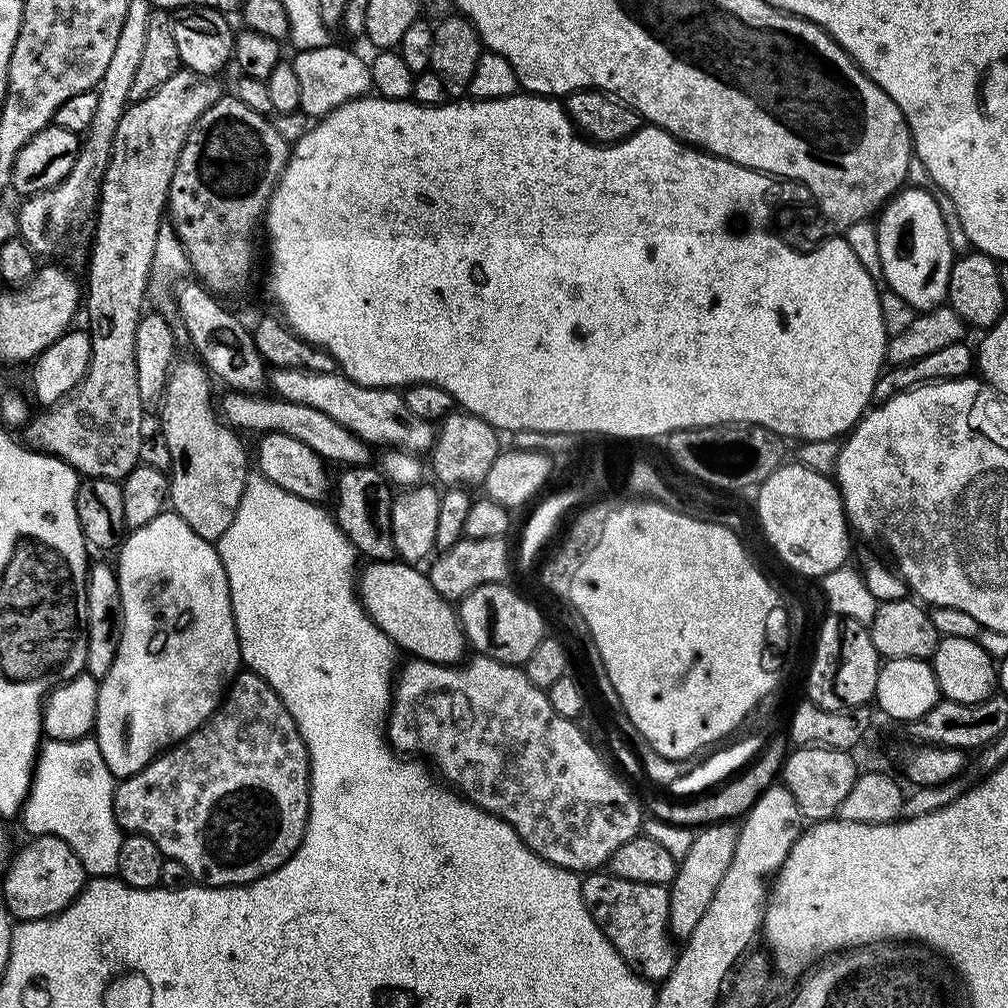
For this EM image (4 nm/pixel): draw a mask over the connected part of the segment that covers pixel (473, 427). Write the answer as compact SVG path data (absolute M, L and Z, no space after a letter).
M453 410L439 421L436 429L436 441L430 449L430 472L433 472L441 480L439 483L444 486L483 485L486 474L490 472L490 466L494 464L494 458L501 454L500 439L501 433L482 418L471 416L463 410Z

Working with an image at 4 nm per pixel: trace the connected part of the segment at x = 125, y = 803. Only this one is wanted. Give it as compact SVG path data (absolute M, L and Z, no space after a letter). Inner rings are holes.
M241 671L227 689L219 708L206 723L196 732L190 733L185 740L172 745L151 760L138 774L125 776L117 783L114 794L114 818L125 833L141 832L146 838L158 846L158 850L169 860L182 862L186 870L190 870L193 881L209 888L230 888L237 884L253 884L258 878L278 870L298 850L308 825L308 795L310 794L310 766L306 742L302 742L302 734L298 734L298 726L294 718L290 718L290 710L278 698L278 694L266 683L257 672Z

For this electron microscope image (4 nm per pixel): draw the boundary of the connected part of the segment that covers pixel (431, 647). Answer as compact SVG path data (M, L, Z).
M396 558L368 562L364 565L358 576L360 605L368 611L368 617L389 636L397 649L404 651L405 648L409 652L409 657L439 664L459 664L465 659L466 637L460 626L457 609L449 601L444 600L442 594L434 590L434 586L430 586L427 575L419 567L403 563Z

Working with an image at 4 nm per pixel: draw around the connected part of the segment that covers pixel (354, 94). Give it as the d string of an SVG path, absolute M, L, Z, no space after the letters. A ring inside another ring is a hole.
M329 44L326 47L301 49L294 55L291 63L301 86L300 109L310 118L328 115L346 101L355 100L371 91L369 63L352 50Z

